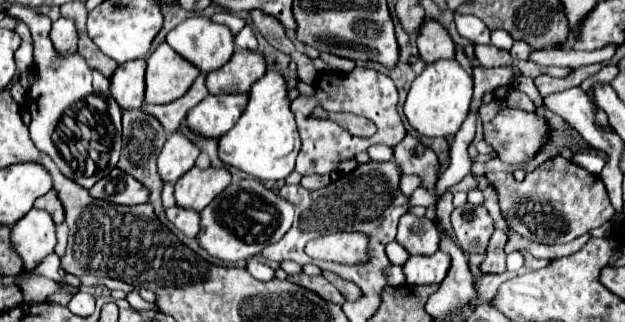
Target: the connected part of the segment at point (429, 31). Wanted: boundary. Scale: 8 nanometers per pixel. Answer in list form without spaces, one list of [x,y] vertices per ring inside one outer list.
[[[426,18],[424,28],[418,32],[418,50],[420,58],[428,64],[440,58],[454,58],[454,42],[448,30],[432,18]]]

